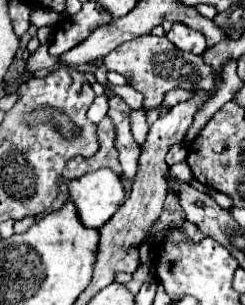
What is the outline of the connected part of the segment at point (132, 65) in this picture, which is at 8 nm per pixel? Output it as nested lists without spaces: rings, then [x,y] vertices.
[[[147,34],[143,38],[125,42],[123,46],[119,46],[111,54],[107,54],[107,58],[103,58],[103,64],[107,70],[113,70],[113,72],[119,72],[121,76],[125,76],[127,82],[145,96],[145,102],[143,102],[145,112],[159,108],[163,102],[163,96],[173,88],[195,90],[195,86],[203,86],[203,90],[211,90],[211,68],[207,64],[203,64],[201,56],[179,50],[165,36]]]

